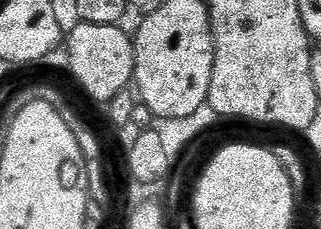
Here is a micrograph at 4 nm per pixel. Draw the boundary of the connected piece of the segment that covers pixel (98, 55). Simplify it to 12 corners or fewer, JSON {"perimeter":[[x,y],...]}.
{"perimeter":[[77,22],[69,68],[93,100],[134,83],[133,36]]}

